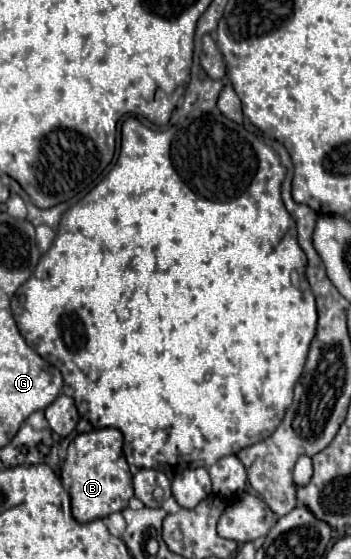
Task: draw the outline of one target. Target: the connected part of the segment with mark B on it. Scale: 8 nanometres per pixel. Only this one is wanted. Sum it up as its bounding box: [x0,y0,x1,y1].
[60,428,133,522]

